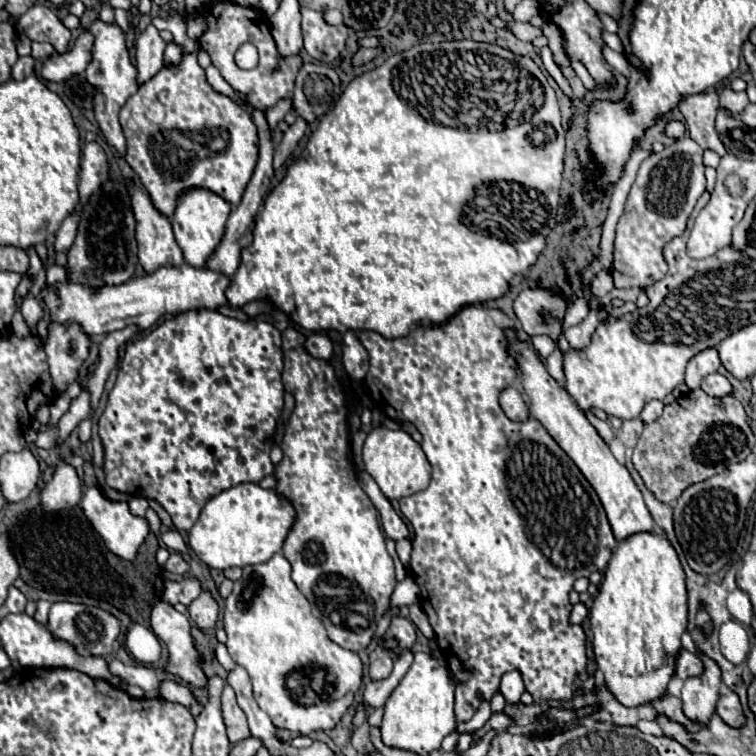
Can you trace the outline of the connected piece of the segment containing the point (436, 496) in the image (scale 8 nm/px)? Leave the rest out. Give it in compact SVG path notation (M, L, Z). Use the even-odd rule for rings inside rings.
M481 303L467 305L463 307L455 317L451 317L443 325L433 325L433 327L417 327L413 333L401 339L385 339L379 333L373 331L359 331L359 339L365 345L365 349L371 355L369 363L369 373L365 377L365 383L371 391L371 397L375 403L395 421L403 423L409 421L417 427L417 431L423 435L423 451L433 467L433 477L427 489L405 497L399 501L401 513L405 519L415 525L415 537L411 541L413 551L411 551L411 571L413 579L419 585L419 603L429 617L429 623L435 631L435 643L439 651L447 657L449 671L453 675L455 683L455 719L457 721L469 721L473 713L479 709L481 699L491 701L491 697L499 691L499 681L507 671L517 669L523 677L525 691L529 691L535 699L535 703L545 703L545 701L569 701L573 697L573 687L575 679L585 673L587 667L587 657L585 657L585 633L581 625L571 625L569 623L569 613L571 613L571 603L569 603L569 591L573 589L575 579L579 577L589 577L593 571L601 571L607 567L613 547L617 545L617 539L613 537L613 531L609 527L605 509L589 485L589 481L581 475L577 465L567 457L567 453L549 437L547 429L539 421L525 421L525 423L515 423L505 417L501 411L497 395L505 389L511 387L517 379L517 363L515 357L509 353L509 343L505 335L505 327L515 327L515 321L511 321L503 311L499 309L487 309Z

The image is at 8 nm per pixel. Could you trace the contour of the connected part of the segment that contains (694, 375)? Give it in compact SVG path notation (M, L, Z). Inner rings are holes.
M705 349L701 353L697 353L689 365L687 365L687 373L685 373L685 385L693 391L701 385L701 379L709 373L715 373L721 367L719 361L719 353L717 349Z

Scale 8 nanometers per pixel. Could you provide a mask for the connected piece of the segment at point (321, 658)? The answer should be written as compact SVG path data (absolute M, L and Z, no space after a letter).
M281 553L273 555L265 563L243 567L243 577L235 581L235 587L225 603L225 631L229 654L237 665L249 673L253 681L253 695L275 727L301 735L309 735L317 729L329 731L351 707L353 697L361 687L363 663L355 651L343 649L327 637L323 623L313 617L307 599L293 583L291 565Z

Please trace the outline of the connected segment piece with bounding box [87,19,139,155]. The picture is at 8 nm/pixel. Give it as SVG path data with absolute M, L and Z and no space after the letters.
M93 21L89 31L95 37L95 45L93 45L93 61L87 67L87 81L93 83L97 87L95 93L95 117L97 123L103 131L103 135L107 137L109 145L113 145L121 155L125 155L125 137L119 125L119 109L125 105L125 101L139 89L137 83L137 69L129 59L127 47L125 47L125 35L121 33L121 29L115 23L103 23L103 21Z

